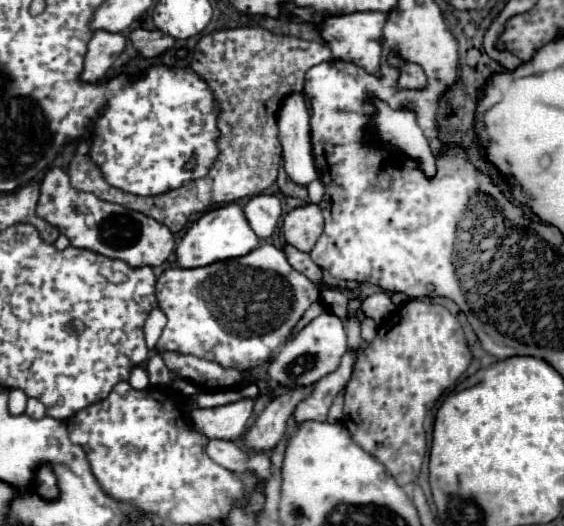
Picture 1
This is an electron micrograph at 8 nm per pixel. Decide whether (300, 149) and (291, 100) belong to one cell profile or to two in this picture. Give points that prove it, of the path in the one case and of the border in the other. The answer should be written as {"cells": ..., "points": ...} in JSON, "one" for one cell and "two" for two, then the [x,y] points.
{"cells":"one","points":[[301,133]]}

